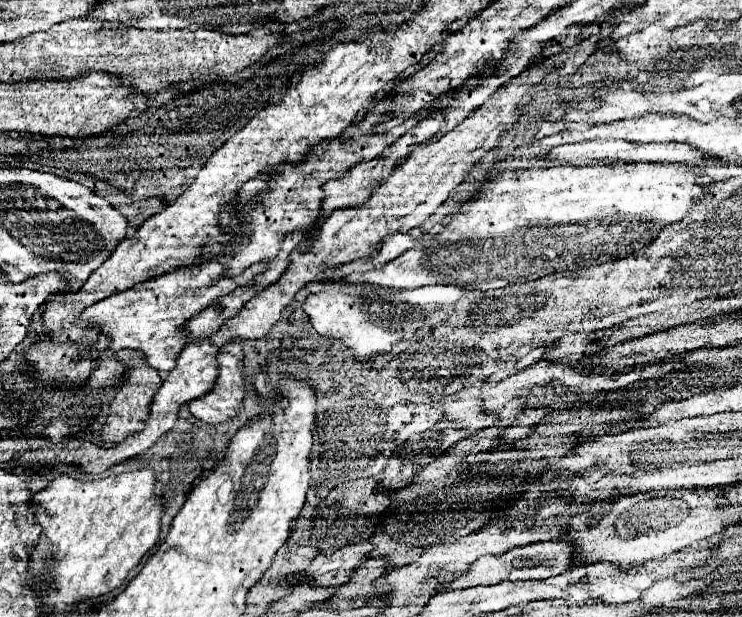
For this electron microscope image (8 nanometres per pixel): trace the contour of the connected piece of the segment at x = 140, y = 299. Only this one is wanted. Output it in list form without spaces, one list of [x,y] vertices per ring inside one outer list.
[[[212,260],[196,264],[196,268],[176,268],[176,272],[168,272],[156,280],[148,280],[136,288],[118,292],[108,300],[100,300],[88,306],[84,310],[84,316],[80,316],[80,324],[96,324],[96,328],[100,328],[100,334],[106,334],[110,338],[110,350],[142,350],[148,356],[148,364],[152,368],[168,372],[174,368],[176,358],[186,344],[186,338],[182,336],[182,324],[212,304],[216,298],[234,292],[238,286],[250,284],[254,276],[264,270],[266,262],[260,262],[240,276],[224,278],[222,266]]]

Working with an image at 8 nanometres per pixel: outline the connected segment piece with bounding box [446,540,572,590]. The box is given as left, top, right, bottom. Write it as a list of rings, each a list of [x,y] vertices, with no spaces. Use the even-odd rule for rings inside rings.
[[[550,540],[550,542],[526,544],[526,546],[520,546],[520,548],[512,548],[504,554],[500,554],[500,556],[480,556],[480,560],[476,560],[476,564],[472,564],[472,568],[462,572],[456,580],[452,580],[452,584],[446,584],[446,586],[456,590],[456,588],[478,586],[478,584],[500,584],[504,580],[510,580],[510,582],[544,580],[544,578],[568,572],[570,564],[572,564],[570,554],[572,554],[572,546],[568,542]]]

